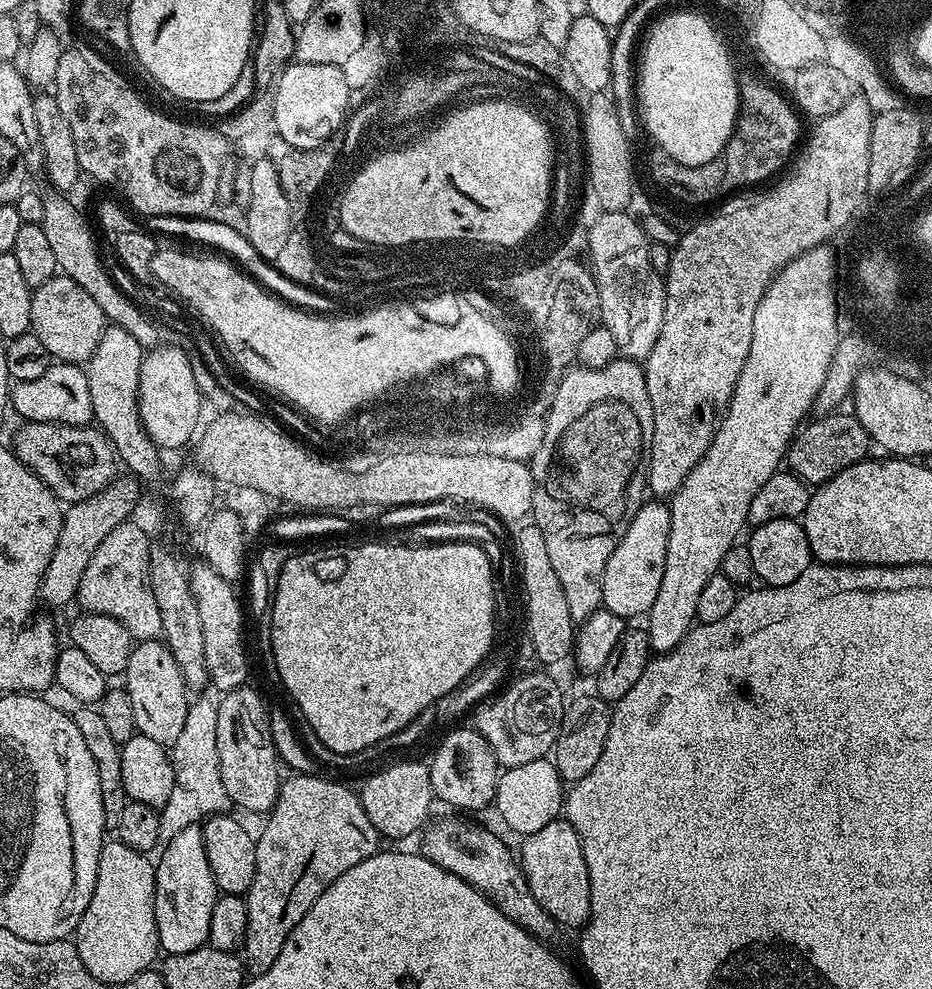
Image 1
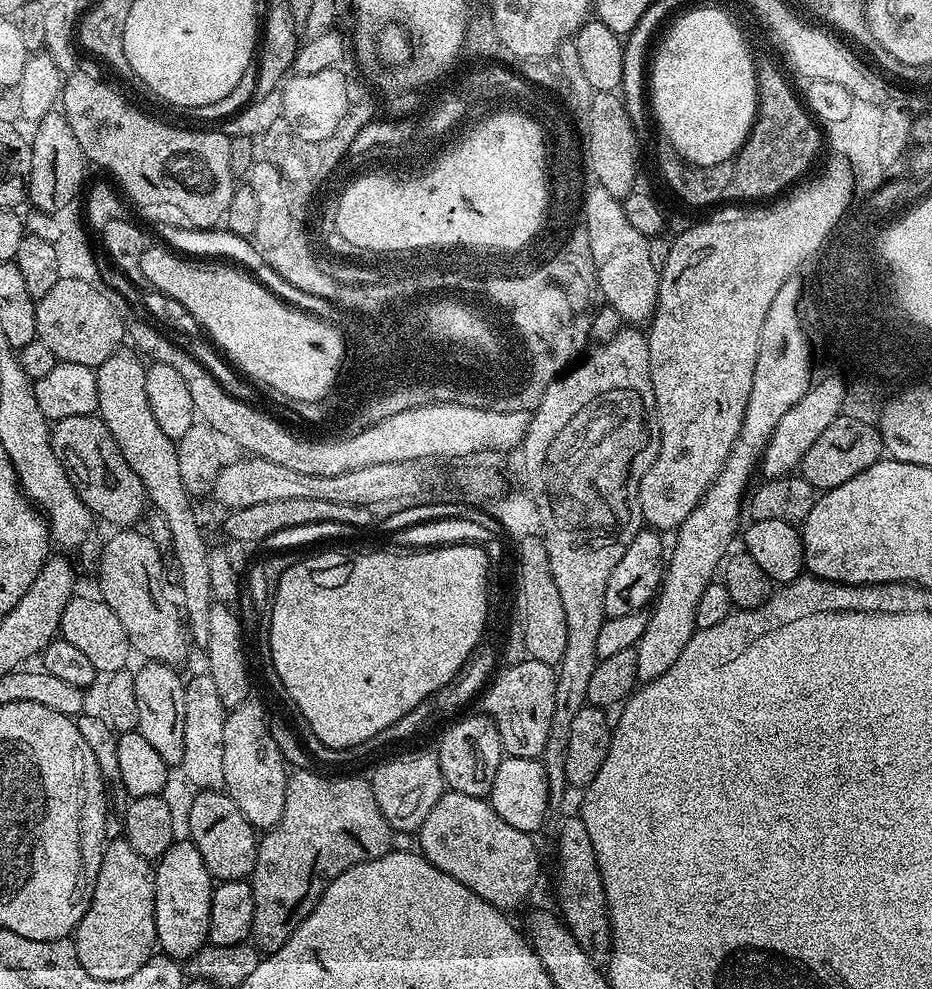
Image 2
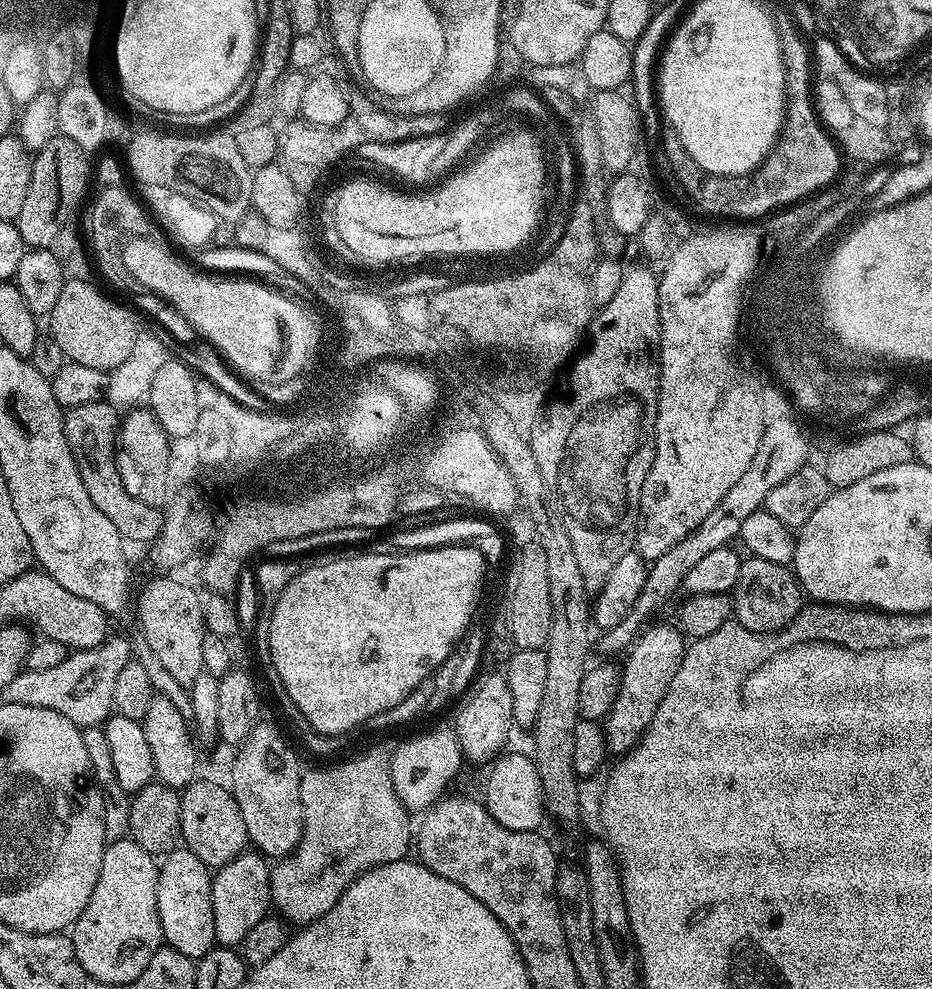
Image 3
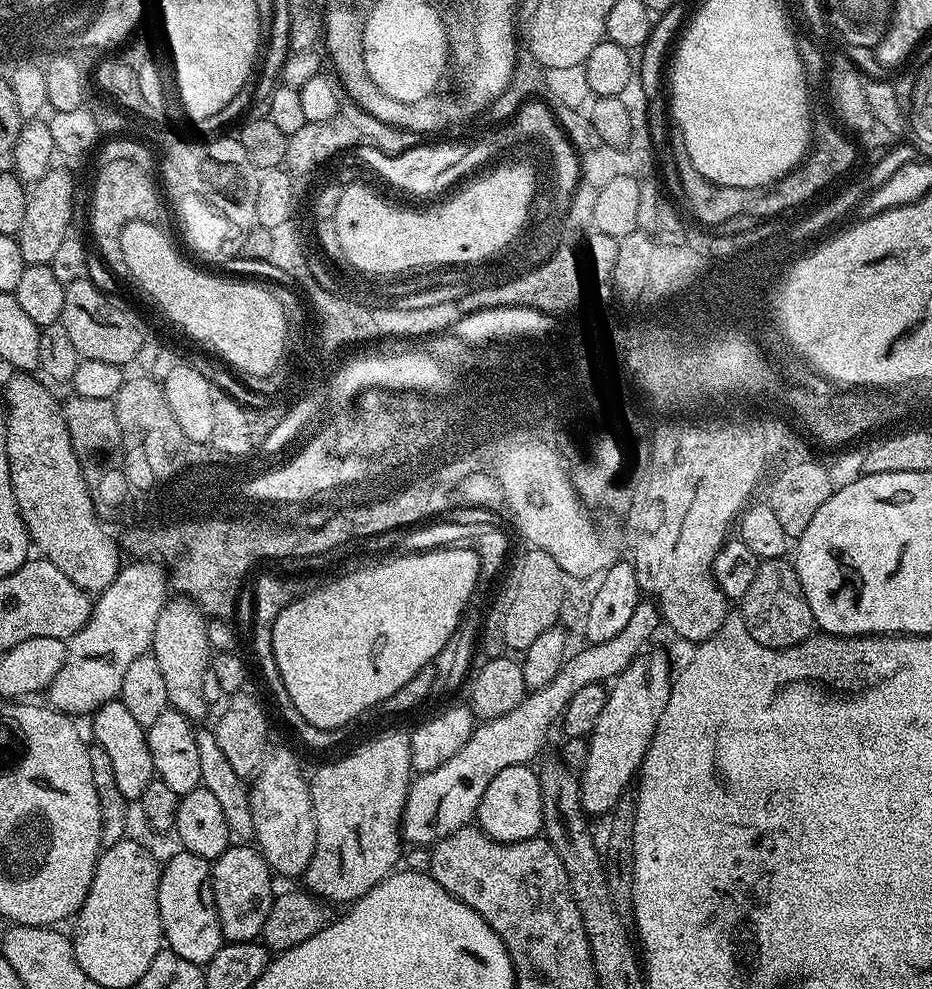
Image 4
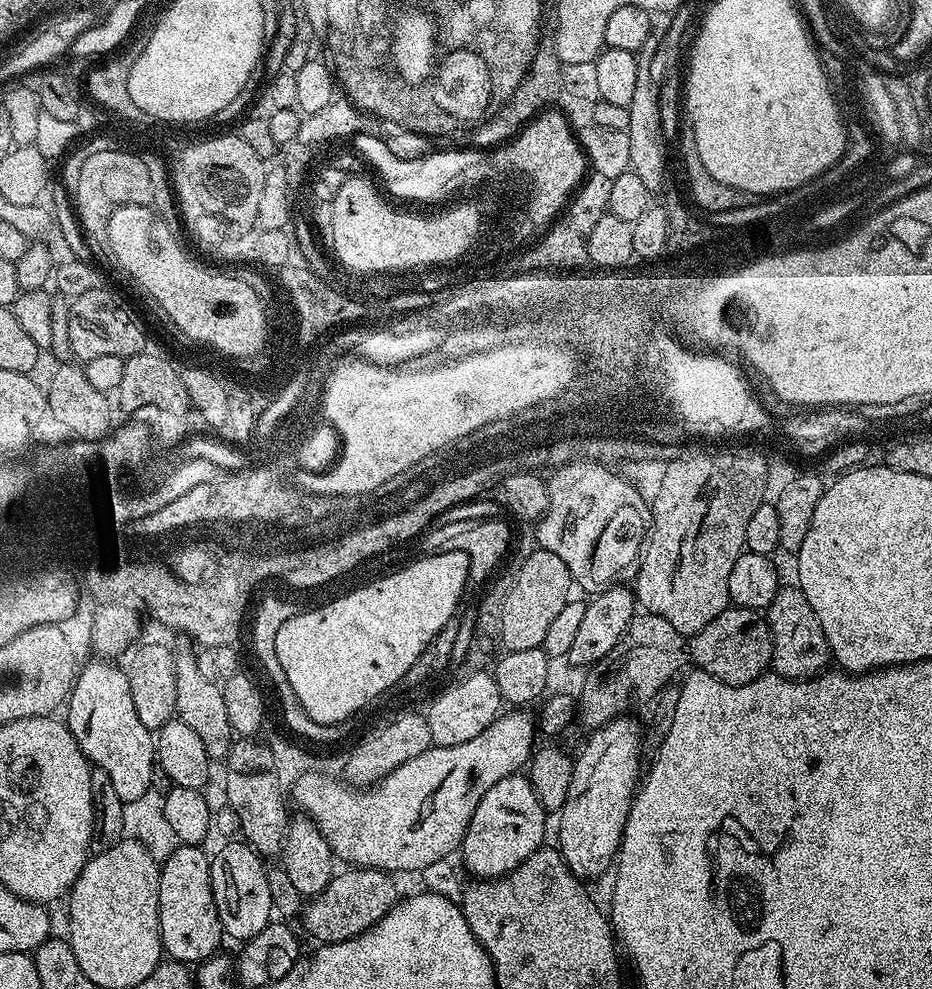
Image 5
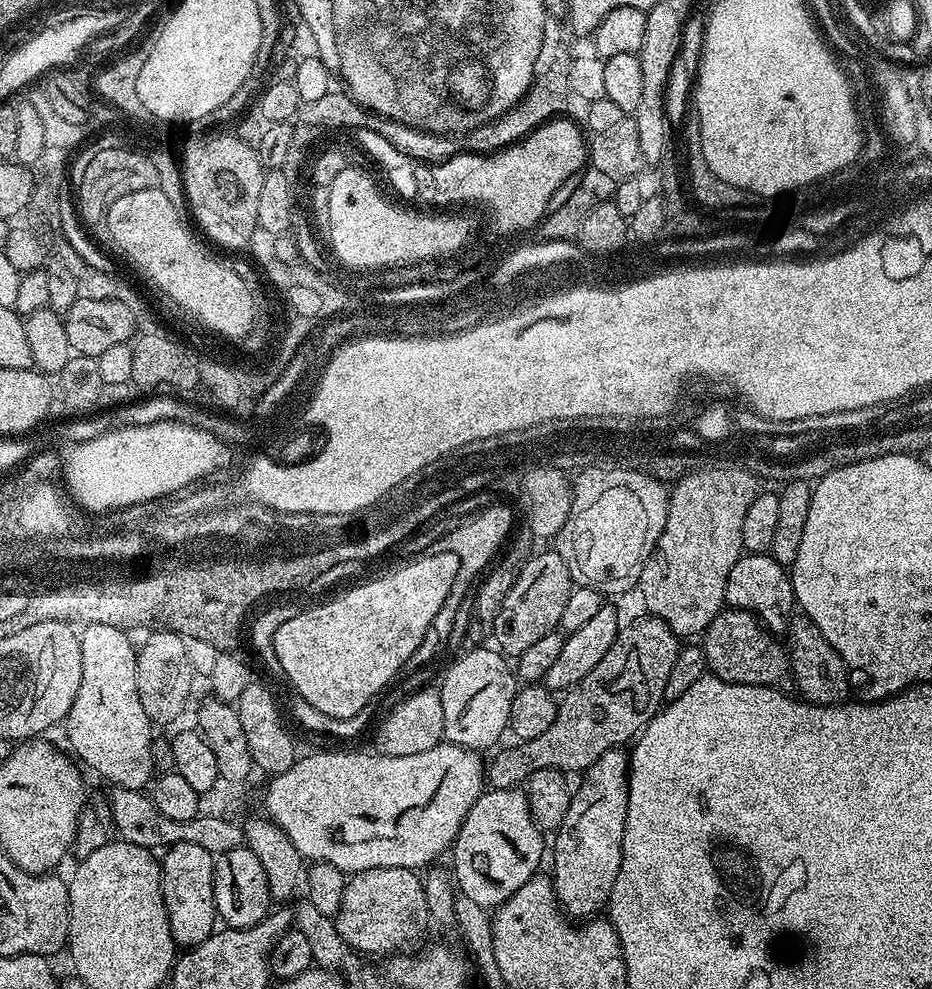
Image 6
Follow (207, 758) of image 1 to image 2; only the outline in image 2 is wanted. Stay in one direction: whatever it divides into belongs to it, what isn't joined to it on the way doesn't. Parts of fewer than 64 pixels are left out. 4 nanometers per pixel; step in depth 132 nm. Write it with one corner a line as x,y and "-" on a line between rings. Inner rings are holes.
207,672
187,679
184,687
185,697
185,745
183,762
180,765
188,779
203,791
221,791
225,782
223,769
223,731
225,730
226,709
218,698
214,678

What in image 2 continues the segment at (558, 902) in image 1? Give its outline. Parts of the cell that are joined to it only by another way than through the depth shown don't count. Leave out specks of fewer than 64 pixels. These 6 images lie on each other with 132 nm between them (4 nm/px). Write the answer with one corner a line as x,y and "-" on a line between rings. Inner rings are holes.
572,814
569,820
561,822
556,850
560,854
560,908
558,907
558,912
562,917
562,923
571,930
574,938
578,938
578,946
582,946
586,954
590,954
595,964
607,965
612,959
612,919
608,913
602,874
598,870
598,862
594,854
594,842
590,842
586,822
582,822
579,815

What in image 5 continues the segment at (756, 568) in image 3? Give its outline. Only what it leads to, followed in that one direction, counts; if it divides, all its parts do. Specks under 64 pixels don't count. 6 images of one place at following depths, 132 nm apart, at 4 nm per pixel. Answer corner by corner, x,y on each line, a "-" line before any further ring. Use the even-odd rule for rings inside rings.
781,586
774,602
770,602
766,610
766,621
772,634
770,668
775,675
785,676
788,680
811,680
829,667
828,643
822,634
818,614
814,614
810,602
806,602
806,594
802,594
799,586

